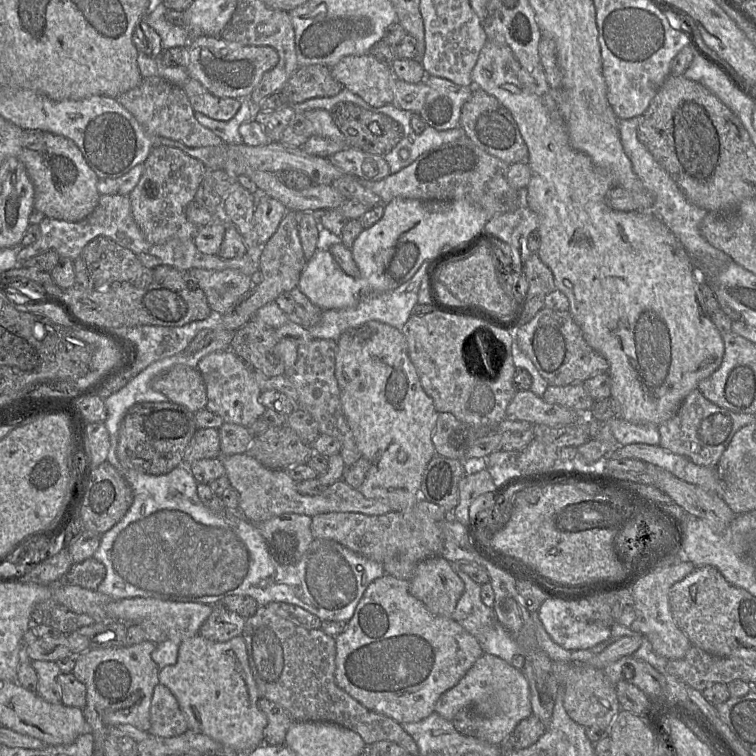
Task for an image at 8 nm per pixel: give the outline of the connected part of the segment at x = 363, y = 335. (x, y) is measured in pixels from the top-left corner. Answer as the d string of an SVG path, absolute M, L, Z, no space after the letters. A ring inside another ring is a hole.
M372 320L358 327L346 330L344 333L341 334L341 336L336 342L337 350L335 359L335 376L340 390L340 400L343 412L346 417L346 421L353 433L356 445L362 454L362 457L366 458L370 463L370 469L366 475L366 478L361 487L357 490L368 499L378 499L384 503L387 503L392 509L391 512L402 512L405 510L411 510L415 505L416 501L420 499L420 486L423 473L428 463L436 454L435 447L432 442L432 434L436 425L437 411L435 409L432 398L429 397L422 388L416 368L409 358L408 346L405 336L403 335L401 330L393 326ZM399 451L406 452L407 460L405 463L398 461L397 453Z

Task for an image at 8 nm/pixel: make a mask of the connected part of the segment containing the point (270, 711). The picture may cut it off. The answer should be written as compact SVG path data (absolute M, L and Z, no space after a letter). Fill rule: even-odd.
M266 699L258 700L258 708L266 715L267 725L264 729L264 742L278 746L284 744L287 730L293 720L278 704Z

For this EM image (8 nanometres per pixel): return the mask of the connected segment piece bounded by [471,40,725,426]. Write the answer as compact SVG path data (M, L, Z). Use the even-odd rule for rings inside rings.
M487 41L481 49L477 62L472 70L472 85L482 89L497 101L511 114L516 122L523 141L528 149L527 164L531 169L531 179L525 189L527 206L538 216L538 233L540 245L537 255L541 261L552 271L556 289L560 290L569 301L569 312L580 327L583 337L588 345L600 353L609 363L608 374L611 379L611 397L615 401L616 417L620 417L634 424L654 424L656 426L670 419L679 409L683 400L694 389L698 389L700 381L708 378L722 363L725 346L722 336L698 300L699 274L695 268L692 257L686 251L670 228L653 212L624 212L614 210L605 201L608 190L615 184L607 170L597 167L591 158L575 150L568 137L565 120L556 103L556 92L550 89L549 93L541 99L526 89L519 79L519 63L508 46Z

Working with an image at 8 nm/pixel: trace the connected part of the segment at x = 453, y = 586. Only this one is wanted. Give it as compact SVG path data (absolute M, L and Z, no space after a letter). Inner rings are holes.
M440 555L419 562L409 583L410 594L420 600L432 614L450 618L465 589L464 582L456 573L452 563Z

